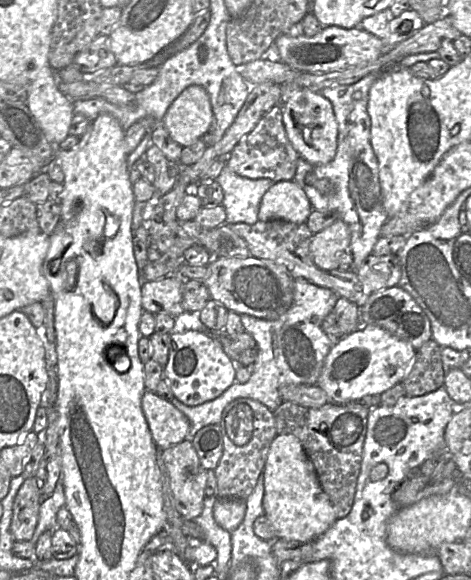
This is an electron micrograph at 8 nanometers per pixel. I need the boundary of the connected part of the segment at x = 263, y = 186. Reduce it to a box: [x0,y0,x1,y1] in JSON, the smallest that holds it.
[216,167,275,224]

